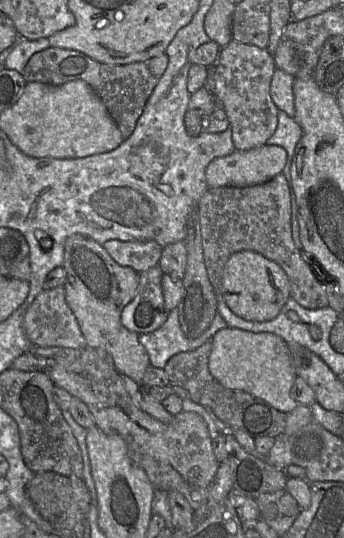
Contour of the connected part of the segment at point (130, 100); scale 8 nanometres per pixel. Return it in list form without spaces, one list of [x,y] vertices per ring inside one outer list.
[[[48,47],[30,57],[22,75],[26,82],[48,85],[62,85],[75,80],[85,81],[101,98],[126,140],[135,130],[136,123],[167,66],[166,54],[126,65],[109,65],[98,62],[80,51]]]

